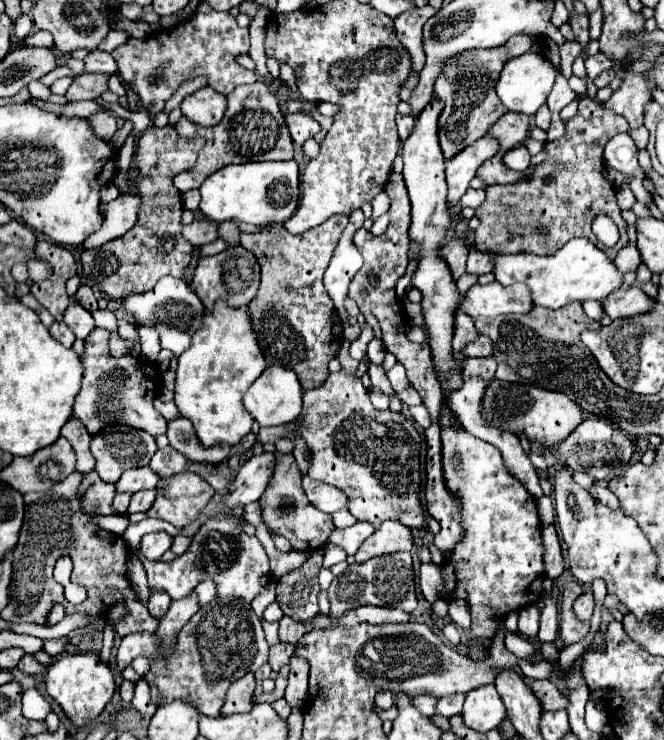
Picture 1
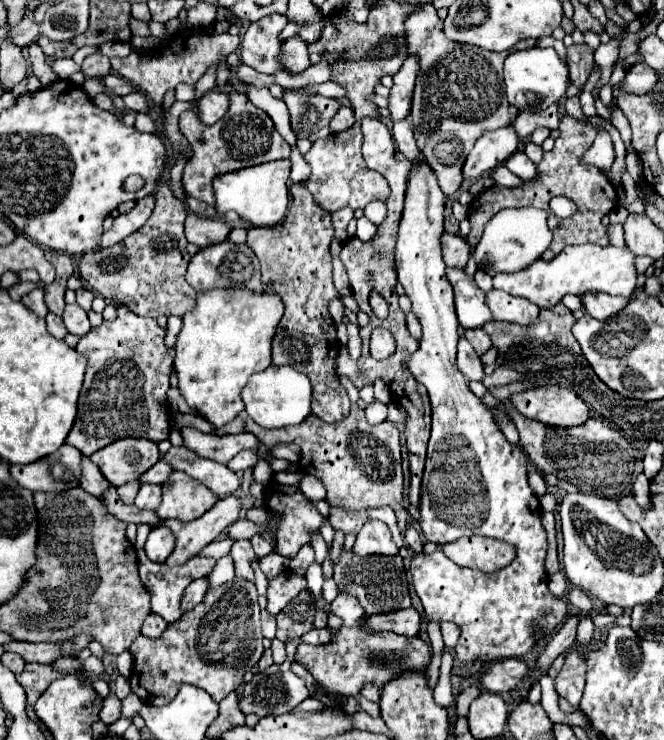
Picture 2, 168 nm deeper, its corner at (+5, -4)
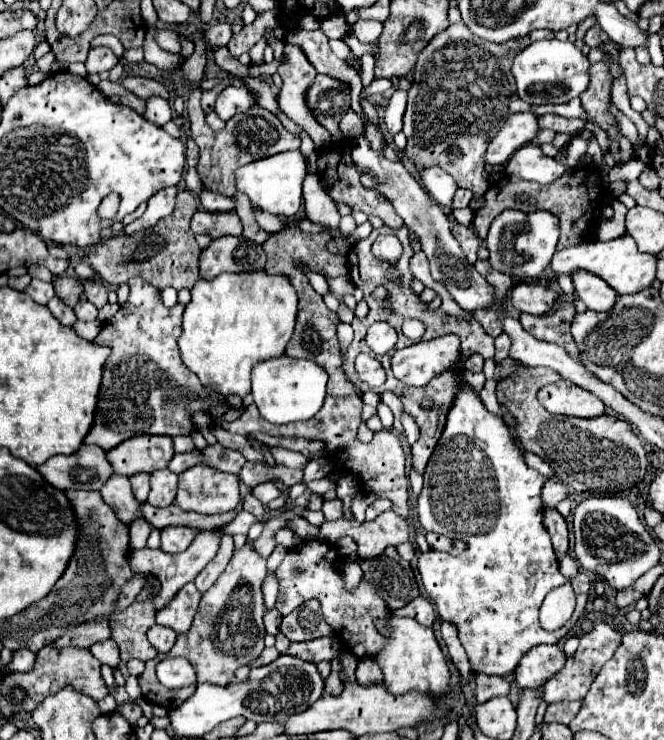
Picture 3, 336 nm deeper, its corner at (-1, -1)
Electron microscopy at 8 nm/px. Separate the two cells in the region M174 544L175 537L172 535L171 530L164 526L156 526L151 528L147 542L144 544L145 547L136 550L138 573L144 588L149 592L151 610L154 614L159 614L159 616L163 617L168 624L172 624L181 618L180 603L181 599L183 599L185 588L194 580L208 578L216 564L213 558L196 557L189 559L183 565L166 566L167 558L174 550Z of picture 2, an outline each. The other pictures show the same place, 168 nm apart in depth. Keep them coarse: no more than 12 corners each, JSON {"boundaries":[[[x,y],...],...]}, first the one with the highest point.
{"boundaries":[[[164,526],[152,527],[144,552],[155,563],[166,563],[175,537]],[[136,550],[151,610],[168,624],[181,618],[184,590],[214,570],[213,558],[166,566]]]}

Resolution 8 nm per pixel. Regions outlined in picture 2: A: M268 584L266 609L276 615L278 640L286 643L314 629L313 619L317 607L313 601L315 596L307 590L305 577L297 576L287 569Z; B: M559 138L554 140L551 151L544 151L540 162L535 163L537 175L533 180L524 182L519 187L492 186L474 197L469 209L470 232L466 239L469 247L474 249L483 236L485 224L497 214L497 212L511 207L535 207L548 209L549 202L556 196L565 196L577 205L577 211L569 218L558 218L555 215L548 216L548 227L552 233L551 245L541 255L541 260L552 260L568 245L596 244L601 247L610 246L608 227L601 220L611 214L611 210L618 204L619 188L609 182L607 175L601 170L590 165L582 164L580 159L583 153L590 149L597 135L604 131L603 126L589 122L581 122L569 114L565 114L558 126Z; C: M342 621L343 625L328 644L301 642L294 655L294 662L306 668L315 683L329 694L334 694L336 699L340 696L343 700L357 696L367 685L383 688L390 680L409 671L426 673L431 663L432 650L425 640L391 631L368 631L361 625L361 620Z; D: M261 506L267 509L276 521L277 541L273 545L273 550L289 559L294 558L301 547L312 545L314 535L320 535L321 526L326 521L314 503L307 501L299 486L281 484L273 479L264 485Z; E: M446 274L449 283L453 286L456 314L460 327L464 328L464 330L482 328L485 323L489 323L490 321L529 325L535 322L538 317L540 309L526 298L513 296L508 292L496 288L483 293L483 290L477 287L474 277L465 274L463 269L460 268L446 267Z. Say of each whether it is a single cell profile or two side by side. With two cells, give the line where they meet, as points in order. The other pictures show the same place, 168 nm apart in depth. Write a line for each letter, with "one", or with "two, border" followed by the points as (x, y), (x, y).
A: two, border (306, 590), (303, 588), (276, 615)
B: one
C: one
D: one
E: two, border (485, 293), (484, 302), (492, 320)

